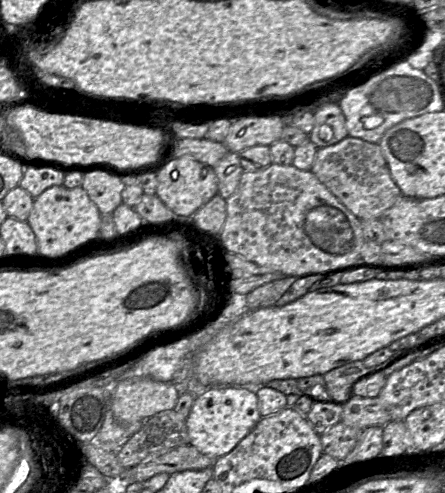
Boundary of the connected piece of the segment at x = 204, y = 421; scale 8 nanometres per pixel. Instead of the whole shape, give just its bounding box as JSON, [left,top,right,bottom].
[186,386,260,457]

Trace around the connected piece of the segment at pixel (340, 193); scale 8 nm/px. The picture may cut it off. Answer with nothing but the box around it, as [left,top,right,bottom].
[311,136,403,220]

